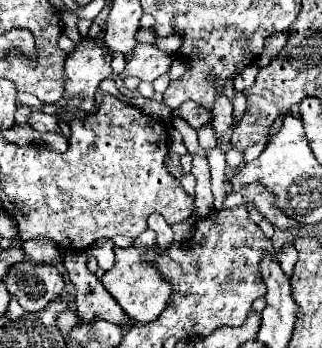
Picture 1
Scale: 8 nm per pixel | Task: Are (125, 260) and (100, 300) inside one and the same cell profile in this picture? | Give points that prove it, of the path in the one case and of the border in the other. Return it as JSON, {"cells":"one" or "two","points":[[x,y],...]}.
{"cells":"two","points":[[101,279],[106,291],[112,294],[117,304],[124,309],[126,315],[132,318],[135,323]]}

